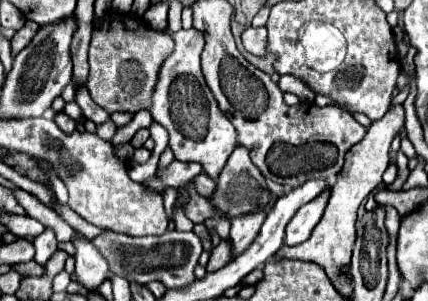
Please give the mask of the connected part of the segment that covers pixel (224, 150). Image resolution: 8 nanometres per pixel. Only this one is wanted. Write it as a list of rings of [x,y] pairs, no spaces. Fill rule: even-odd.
[[[181,29],[173,33],[173,41],[175,49],[163,63],[153,93],[151,115],[169,131],[169,147],[177,161],[195,161],[203,165],[205,173],[221,173],[231,151],[237,147],[237,133],[225,113],[217,109],[217,101],[201,75],[201,49],[205,47],[205,39],[197,29]]]

